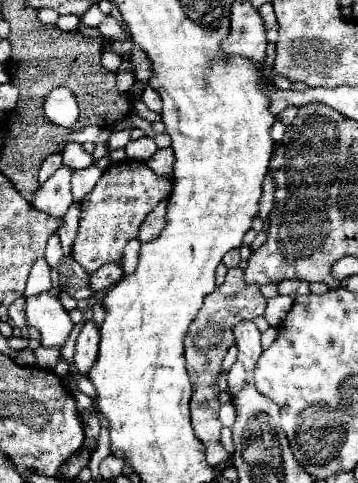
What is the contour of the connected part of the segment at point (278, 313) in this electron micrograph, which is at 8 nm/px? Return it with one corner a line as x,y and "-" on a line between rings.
282,295
270,299
268,305
266,305
266,311
264,311
264,319
266,319
272,327
278,327
278,325
286,319
292,303
294,303
294,299
282,297

